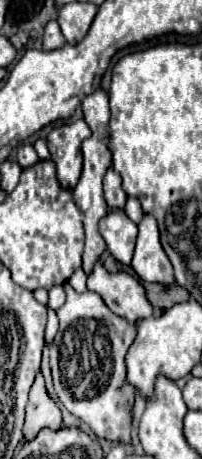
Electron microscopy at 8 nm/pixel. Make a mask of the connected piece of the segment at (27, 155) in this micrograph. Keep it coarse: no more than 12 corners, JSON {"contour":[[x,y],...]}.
{"contour":[[23,144],[17,150],[21,168],[39,162],[33,144]]}

